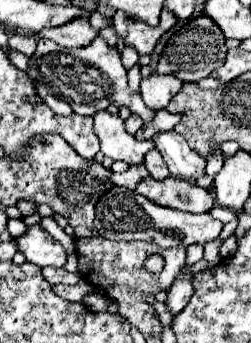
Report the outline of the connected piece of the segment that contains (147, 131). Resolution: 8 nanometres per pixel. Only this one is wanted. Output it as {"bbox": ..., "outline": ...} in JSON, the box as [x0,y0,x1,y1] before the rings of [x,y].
{"bbox":[134,110,180,140],"outline":[[[158,110],[156,116],[154,116],[148,124],[144,124],[142,130],[138,130],[138,132],[134,134],[134,138],[136,138],[136,140],[150,140],[150,138],[152,138],[154,134],[158,134],[158,132],[174,130],[174,126],[176,126],[178,122],[180,122],[180,120],[178,120],[176,114],[170,114],[168,110]]]}

